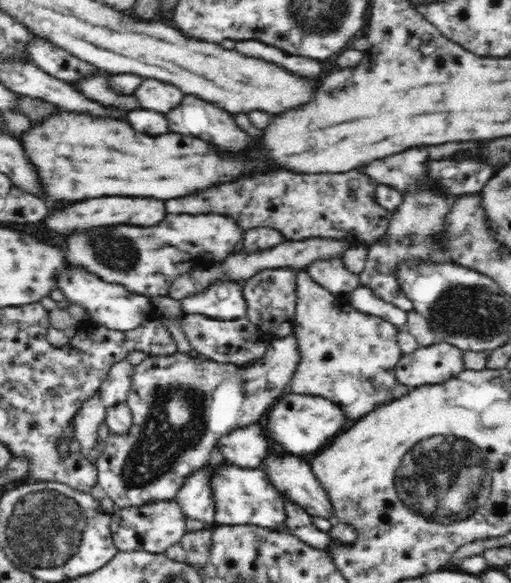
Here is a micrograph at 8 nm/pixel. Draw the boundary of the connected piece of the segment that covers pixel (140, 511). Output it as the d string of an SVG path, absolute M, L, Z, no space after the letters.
M164 499L146 506L115 507L110 514L111 537L120 552L144 550L164 554L168 547L178 544L187 532L187 517L175 499Z

